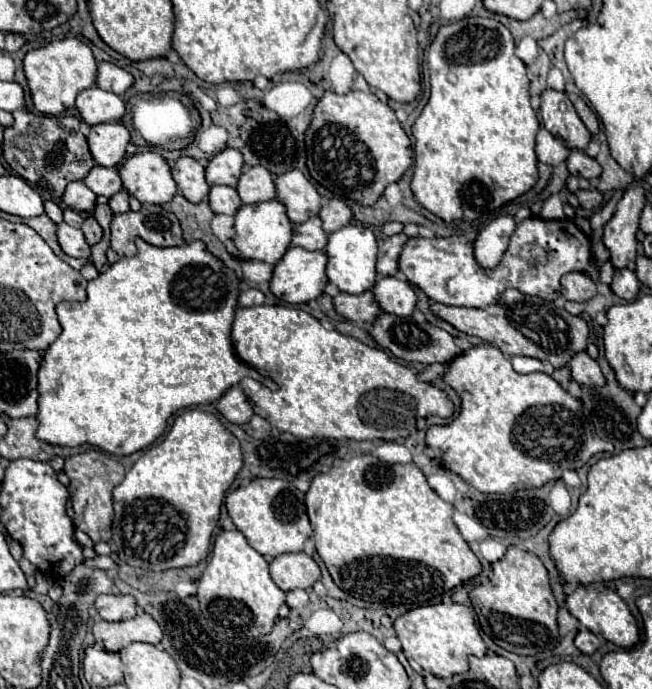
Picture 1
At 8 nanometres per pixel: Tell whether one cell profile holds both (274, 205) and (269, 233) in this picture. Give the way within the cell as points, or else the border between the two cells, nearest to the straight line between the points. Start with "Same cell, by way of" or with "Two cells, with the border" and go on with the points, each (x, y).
Same cell, by way of (273, 219)

